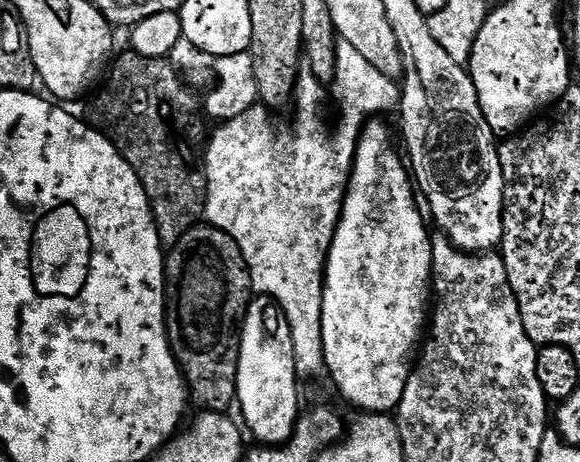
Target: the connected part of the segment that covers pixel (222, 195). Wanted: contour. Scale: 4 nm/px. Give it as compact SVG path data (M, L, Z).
M307 68L301 69L300 76L296 80L296 93L294 95L294 107L296 106L296 119L292 122L292 135L288 134L279 134L276 131L276 126L272 122L268 122L268 114L270 115L269 107L263 104L255 104L250 107L248 111L242 112L241 115L234 116L232 119L225 121L223 124L217 125L217 130L212 134L212 143L208 146L208 158L206 154L206 177L208 179L208 199L206 200L206 204L204 205L204 213L206 215L207 221L211 223L211 225L216 226L220 230L225 230L227 234L230 235L231 238L236 241L238 244L238 248L242 252L242 256L246 260L246 264L248 265L248 271L250 272L250 276L252 277L252 288L253 291L257 295L268 295L280 306L281 310L285 314L286 320L289 322L290 326L290 336L293 337L293 358L296 361L296 372L297 375L301 379L304 378L316 378L319 374L323 375L325 373L324 368L324 349L322 348L322 300L324 299L324 271L328 264L328 253L330 252L330 248L332 247L332 241L334 240L334 232L336 231L336 225L340 222L340 208L344 204L344 191L346 189L345 183L342 181L342 174L340 178L340 170L336 167L336 150L332 147L332 138L328 134L324 134L324 118L320 113L324 110L324 90L325 87L322 85L320 79L314 76L314 72Z

